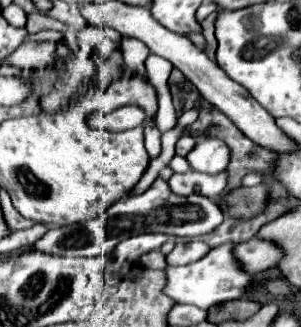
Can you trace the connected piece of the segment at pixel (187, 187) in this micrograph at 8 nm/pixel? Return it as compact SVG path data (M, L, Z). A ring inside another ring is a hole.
M190 170L190 172L182 174L172 174L168 184L180 196L202 194L202 196L208 196L208 198L214 200L226 188L226 180L228 180L228 172L202 174L202 172Z

